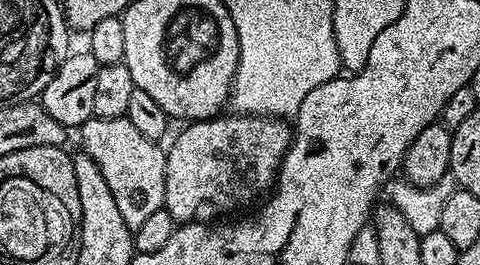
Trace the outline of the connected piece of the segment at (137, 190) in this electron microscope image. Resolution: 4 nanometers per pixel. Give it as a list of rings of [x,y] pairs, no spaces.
[[[115,117],[114,119],[90,118],[86,123],[78,126],[83,152],[90,155],[90,159],[98,165],[98,171],[102,171],[102,179],[110,187],[114,195],[114,203],[118,203],[118,211],[122,211],[122,219],[126,219],[126,227],[133,231],[139,231],[148,220],[164,208],[164,196],[166,195],[166,159],[165,150],[155,141],[146,139],[134,128],[128,117]]]

